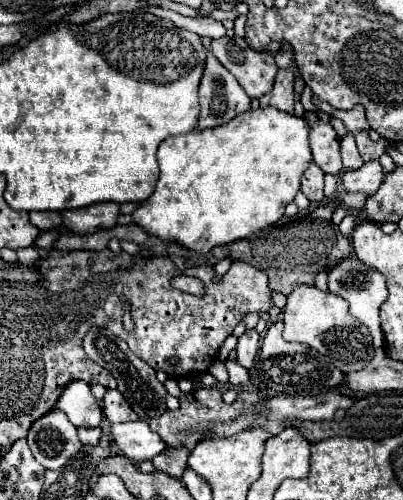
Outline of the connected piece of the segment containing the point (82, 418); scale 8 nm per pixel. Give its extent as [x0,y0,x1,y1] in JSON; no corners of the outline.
[57,381,103,427]

